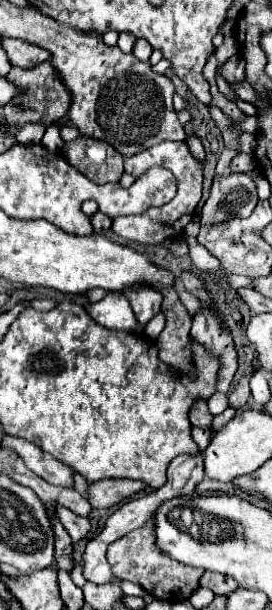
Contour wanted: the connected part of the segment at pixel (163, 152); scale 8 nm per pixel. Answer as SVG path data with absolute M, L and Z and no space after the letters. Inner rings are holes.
M161 142L161 144L147 148L135 156L125 158L125 172L131 176L141 176L143 172L147 172L153 166L163 166L163 168L173 172L173 176L177 178L177 196L163 206L145 210L143 214L113 218L111 230L125 240L135 240L141 244L161 244L165 238L177 238L183 232L183 228L191 222L193 210L201 200L203 172L201 172L199 162L193 158L193 154L189 152L189 146L185 142Z

